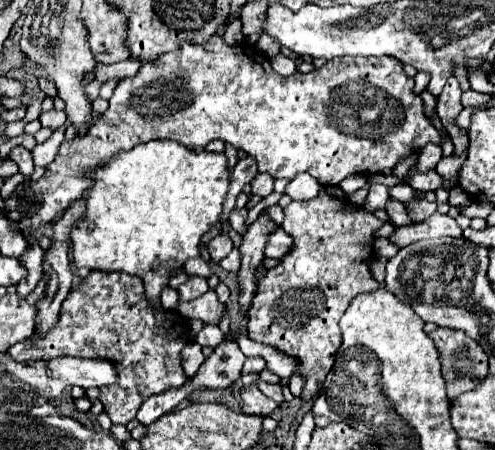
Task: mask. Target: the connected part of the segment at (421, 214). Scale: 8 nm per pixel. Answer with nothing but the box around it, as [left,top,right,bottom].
[406,198,436,222]

